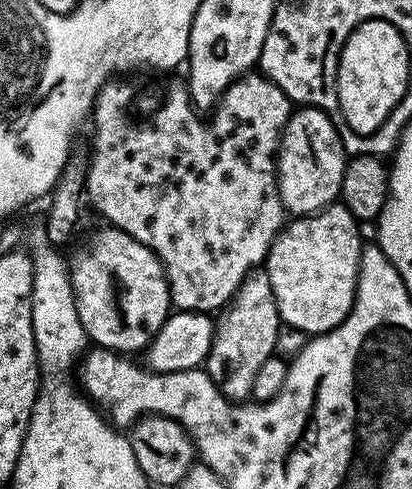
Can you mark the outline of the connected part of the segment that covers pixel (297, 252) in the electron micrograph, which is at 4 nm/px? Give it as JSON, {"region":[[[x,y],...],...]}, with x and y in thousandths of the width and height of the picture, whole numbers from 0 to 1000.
{"region":[[[808,417],[767,438],[711,444],[670,481],[646,550],[687,665],[765,687],[840,654],[874,554],[874,468],[876,456],[835,419]]]}

